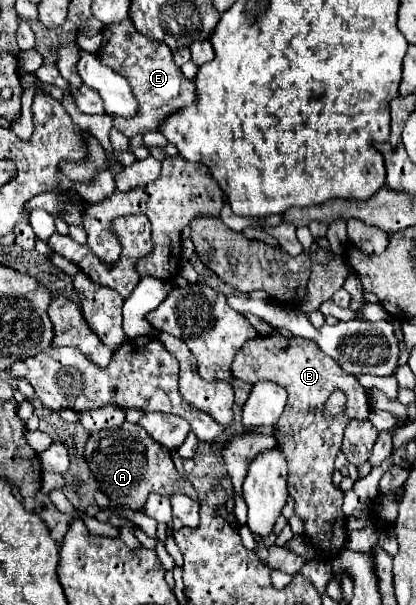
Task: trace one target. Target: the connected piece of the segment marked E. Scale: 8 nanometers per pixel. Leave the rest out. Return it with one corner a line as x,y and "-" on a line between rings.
130,19
120,21
118,25
106,25
102,31
102,45
98,51
98,59
102,65
108,65
116,73
124,75
134,91
136,101
140,103
140,113
136,117
123,118
114,117
114,128
126,137
134,137
138,133
156,131
158,125
172,115
174,111
188,107
196,97
194,81
186,79
180,71
180,67
172,61
172,53
168,45
162,41
152,41
136,31

